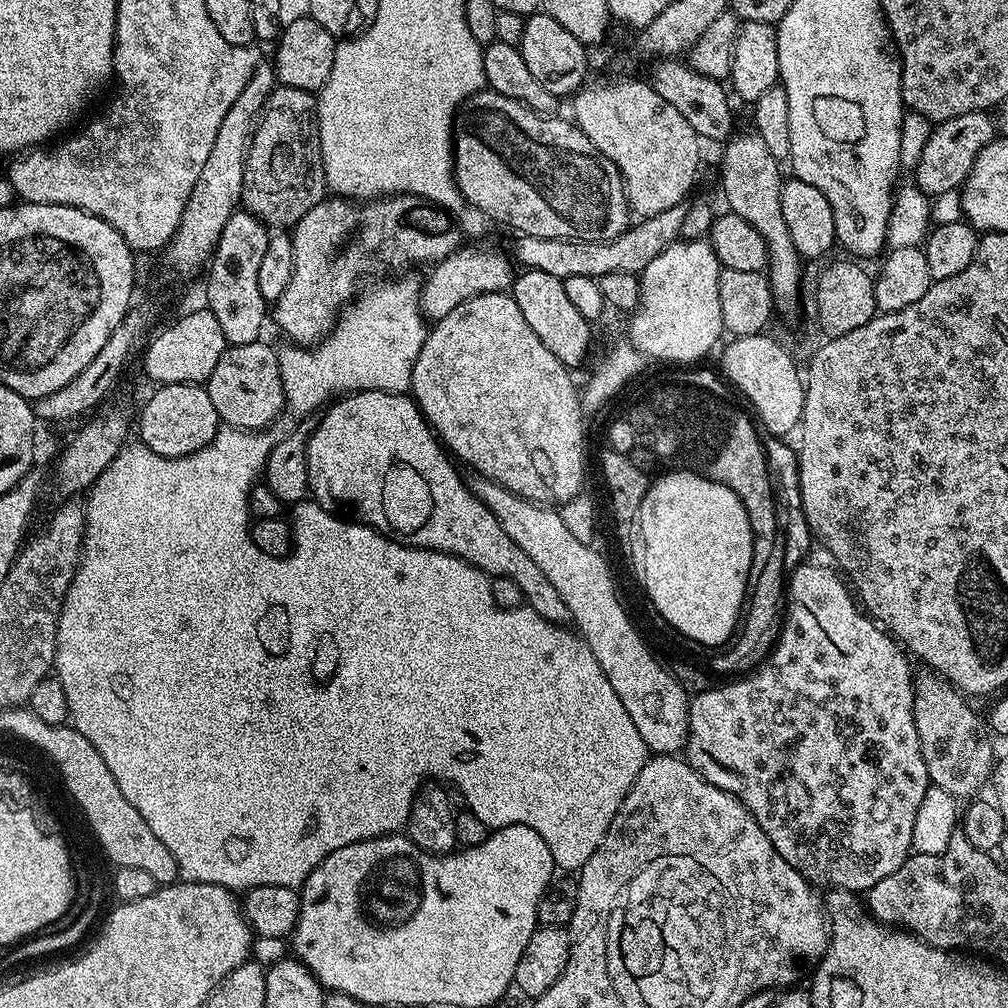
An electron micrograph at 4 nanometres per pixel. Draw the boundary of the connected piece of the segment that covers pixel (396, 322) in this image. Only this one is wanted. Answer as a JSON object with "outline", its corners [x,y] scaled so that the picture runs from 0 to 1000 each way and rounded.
{"outline":[[[416,273],[397,274],[394,278],[385,278],[382,282],[371,283],[370,286],[362,285],[338,309],[333,322],[329,325],[329,331],[321,334],[313,344],[285,343],[286,345],[282,346],[279,344],[276,352],[285,408],[287,410],[290,408],[294,415],[306,415],[311,412],[310,408],[313,405],[320,406],[326,399],[342,391],[372,388],[404,390],[409,384],[411,359],[427,328],[417,304],[418,285],[419,278]]]}

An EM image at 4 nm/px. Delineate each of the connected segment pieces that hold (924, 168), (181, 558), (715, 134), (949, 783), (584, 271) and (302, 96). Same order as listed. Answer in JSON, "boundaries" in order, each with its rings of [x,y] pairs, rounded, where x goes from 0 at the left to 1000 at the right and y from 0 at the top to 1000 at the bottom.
{"boundaries":[[[[980,111],[950,113],[950,117],[932,120],[926,126],[919,145],[915,145],[913,159],[907,168],[908,186],[922,196],[949,189],[966,165],[966,157],[970,157],[974,148],[989,135],[989,120]]],[[[222,423],[207,440],[200,442],[200,446],[177,454],[165,454],[161,450],[153,450],[153,446],[149,446],[144,440],[131,438],[132,440],[128,439],[119,445],[113,458],[109,458],[109,462],[105,462],[105,466],[96,474],[95,479],[86,489],[87,496],[85,495],[83,500],[83,542],[79,550],[79,560],[65,585],[56,630],[54,670],[62,677],[62,685],[65,685],[65,700],[70,721],[75,722],[77,728],[81,728],[81,732],[85,732],[85,736],[89,736],[89,740],[97,744],[97,748],[101,748],[125,796],[129,796],[129,800],[133,800],[133,804],[141,808],[145,819],[153,823],[157,835],[161,835],[161,839],[165,839],[165,843],[173,847],[173,855],[177,855],[179,864],[178,872],[188,877],[215,877],[231,883],[245,883],[256,879],[284,879],[297,882],[302,872],[331,843],[339,843],[339,839],[347,839],[351,835],[359,835],[372,829],[396,826],[405,816],[405,809],[413,787],[426,772],[433,776],[449,774],[453,784],[460,789],[461,796],[465,798],[465,804],[476,806],[476,813],[481,817],[481,822],[491,823],[511,817],[526,819],[526,823],[534,823],[534,827],[538,827],[538,831],[546,839],[546,847],[550,851],[553,862],[576,862],[582,852],[589,847],[589,843],[593,843],[597,831],[601,831],[603,820],[613,800],[617,800],[625,780],[629,780],[629,772],[633,772],[633,764],[637,764],[637,760],[645,752],[644,744],[637,736],[637,728],[633,728],[633,720],[629,720],[629,712],[621,708],[621,700],[617,700],[617,692],[609,688],[609,681],[605,681],[601,669],[597,669],[597,661],[593,661],[593,653],[589,653],[582,639],[570,626],[563,627],[563,622],[547,619],[545,615],[535,611],[528,602],[494,602],[490,597],[488,576],[484,568],[462,558],[456,552],[447,552],[441,548],[432,548],[422,544],[404,544],[401,540],[391,538],[386,532],[371,527],[364,520],[338,514],[332,508],[324,508],[313,498],[299,498],[289,505],[288,519],[291,529],[306,529],[303,532],[293,533],[292,543],[287,552],[260,550],[260,546],[256,546],[256,542],[252,542],[250,537],[246,492],[250,489],[250,481],[259,475],[262,459],[266,456],[266,451],[269,450],[275,436],[275,430],[270,430],[270,427]]],[[[657,58],[650,61],[643,81],[677,117],[688,126],[690,135],[697,140],[706,139],[712,143],[721,140],[729,130],[723,92],[715,80],[692,73],[686,64],[673,58]]],[[[921,669],[908,676],[907,682],[907,720],[909,731],[913,737],[913,747],[917,753],[917,765],[924,777],[930,782],[938,784],[949,792],[964,792],[969,789],[972,781],[981,777],[986,761],[984,738],[980,735],[981,723],[974,710],[963,702],[961,695],[949,684],[945,683],[939,675],[929,669]]],[[[672,204],[665,208],[657,208],[657,212],[641,214],[631,220],[635,222],[628,221],[616,234],[608,238],[555,238],[554,236],[530,236],[516,232],[511,235],[512,254],[510,253],[510,258],[513,263],[520,262],[516,264],[521,267],[533,266],[542,272],[550,272],[550,276],[555,278],[561,278],[566,274],[589,274],[593,276],[597,272],[609,272],[610,270],[634,272],[641,268],[641,264],[645,264],[645,260],[649,256],[653,256],[653,252],[657,252],[657,248],[661,248],[666,242],[676,237],[675,225],[678,215],[678,205]]],[[[275,85],[262,103],[262,109],[254,120],[250,143],[246,146],[244,169],[240,177],[238,200],[241,209],[255,214],[270,228],[289,228],[312,203],[322,197],[321,162],[317,148],[317,130],[313,124],[313,95],[292,85]]]]}

